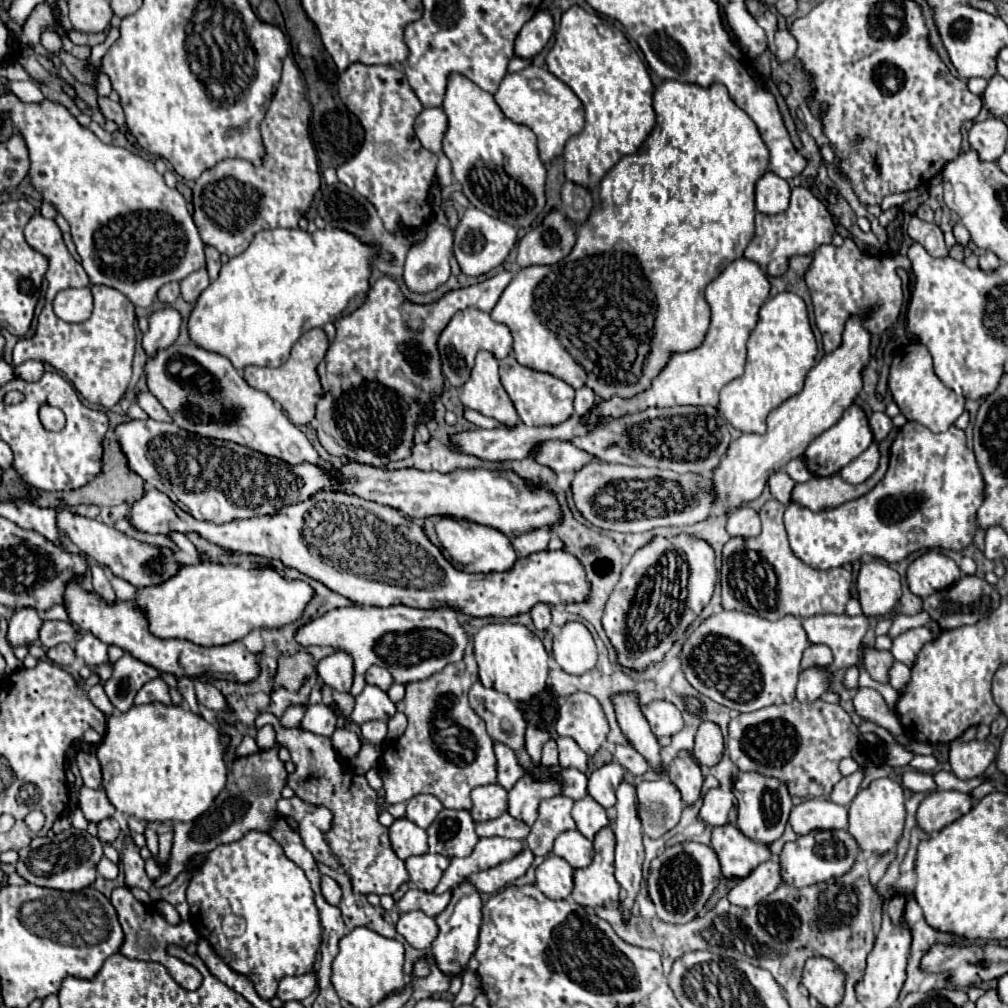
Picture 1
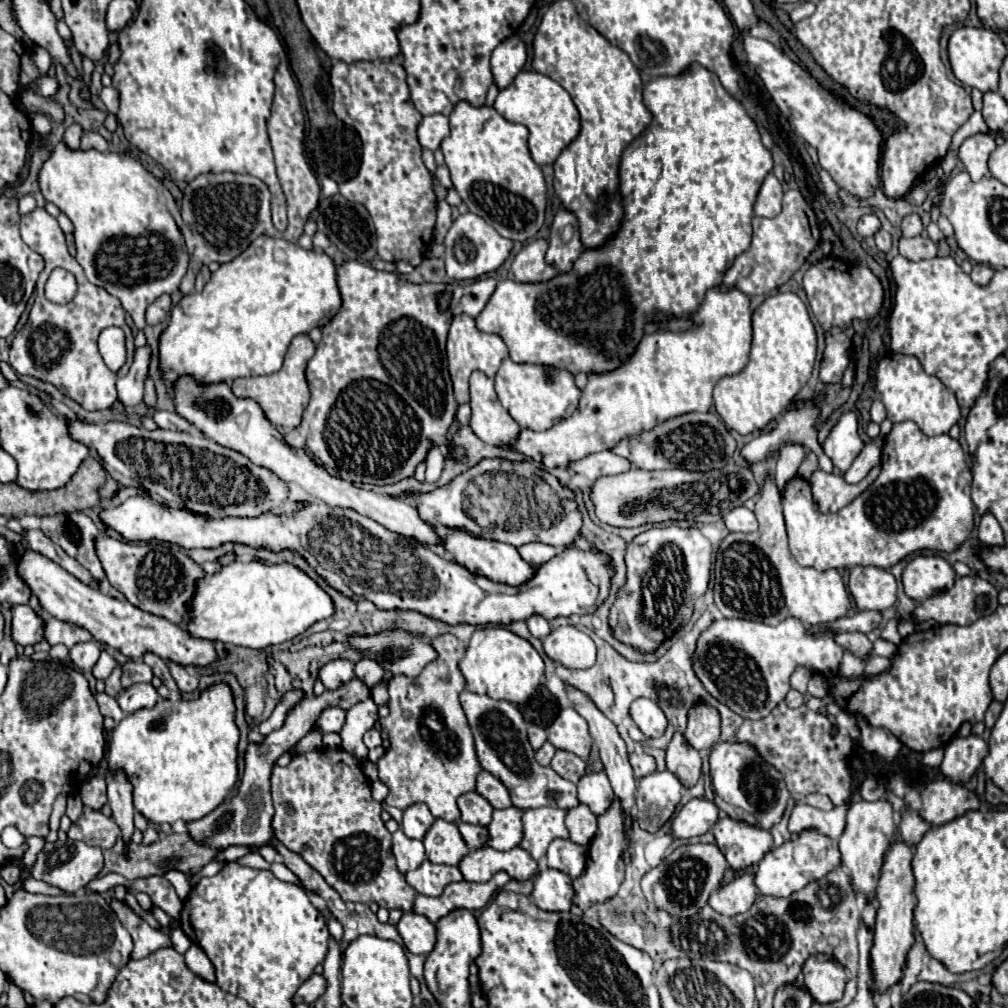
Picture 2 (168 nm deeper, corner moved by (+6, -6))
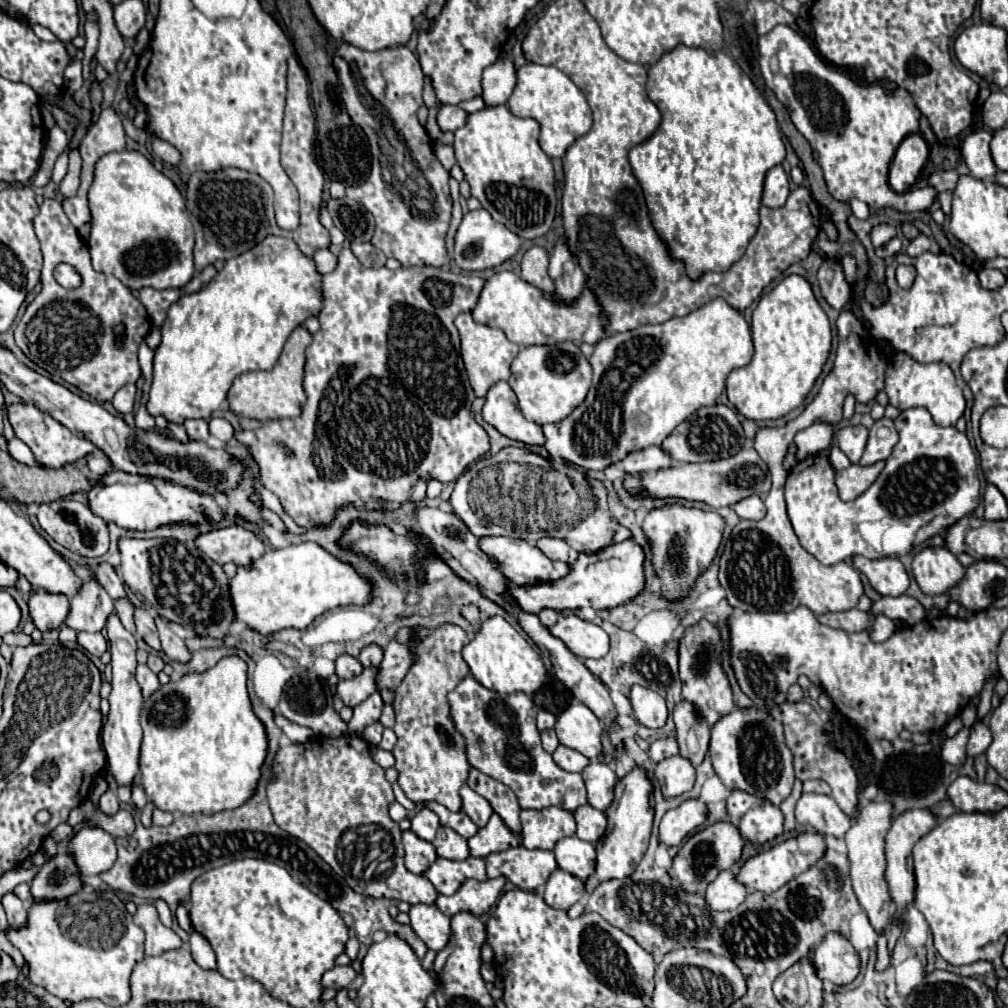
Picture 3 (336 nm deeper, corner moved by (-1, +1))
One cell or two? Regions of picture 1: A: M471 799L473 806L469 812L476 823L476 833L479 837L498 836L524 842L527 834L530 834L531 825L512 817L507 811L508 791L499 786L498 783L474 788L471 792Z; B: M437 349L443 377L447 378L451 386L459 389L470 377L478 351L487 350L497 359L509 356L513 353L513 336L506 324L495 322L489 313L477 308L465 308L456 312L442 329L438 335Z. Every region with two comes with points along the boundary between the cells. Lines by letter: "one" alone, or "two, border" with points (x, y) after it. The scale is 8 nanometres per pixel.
A: two, border (507, 811), (498, 817), (476, 823)
B: one

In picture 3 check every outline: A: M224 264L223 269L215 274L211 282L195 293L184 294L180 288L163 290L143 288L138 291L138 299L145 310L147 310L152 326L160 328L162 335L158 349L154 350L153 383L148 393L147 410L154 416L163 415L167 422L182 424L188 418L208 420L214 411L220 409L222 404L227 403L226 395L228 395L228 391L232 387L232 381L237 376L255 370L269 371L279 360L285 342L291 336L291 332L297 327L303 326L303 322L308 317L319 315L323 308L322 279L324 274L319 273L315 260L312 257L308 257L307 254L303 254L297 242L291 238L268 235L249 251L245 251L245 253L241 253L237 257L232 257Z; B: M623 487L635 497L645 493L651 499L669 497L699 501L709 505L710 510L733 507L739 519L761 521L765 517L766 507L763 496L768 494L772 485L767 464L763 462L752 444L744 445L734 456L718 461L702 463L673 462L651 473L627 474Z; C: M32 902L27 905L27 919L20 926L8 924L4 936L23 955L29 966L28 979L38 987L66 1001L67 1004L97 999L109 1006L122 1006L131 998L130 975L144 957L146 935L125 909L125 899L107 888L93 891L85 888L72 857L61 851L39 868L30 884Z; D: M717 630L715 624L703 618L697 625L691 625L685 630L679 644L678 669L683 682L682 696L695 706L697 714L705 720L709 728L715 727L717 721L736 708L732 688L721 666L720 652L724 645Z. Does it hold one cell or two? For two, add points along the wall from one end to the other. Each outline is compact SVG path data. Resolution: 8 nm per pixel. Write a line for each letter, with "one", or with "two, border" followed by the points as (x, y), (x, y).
A: two, border (182, 292), (168, 308), (160, 328)
B: two, border (762, 497), (759, 494), (751, 494), (731, 506)
C: two, border (85, 888), (63, 898), (32, 900)
D: one

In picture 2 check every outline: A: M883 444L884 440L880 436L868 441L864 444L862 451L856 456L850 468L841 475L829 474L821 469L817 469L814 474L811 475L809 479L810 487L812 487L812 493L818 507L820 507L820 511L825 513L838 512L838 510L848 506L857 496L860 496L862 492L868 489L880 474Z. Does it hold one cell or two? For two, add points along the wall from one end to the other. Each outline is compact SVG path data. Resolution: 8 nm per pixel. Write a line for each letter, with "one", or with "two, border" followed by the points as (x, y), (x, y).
A: two, border (880, 465), (877, 464), (855, 483), (849, 483), (841, 474)

